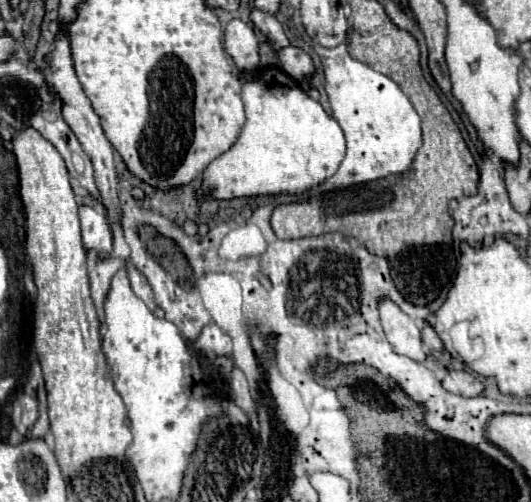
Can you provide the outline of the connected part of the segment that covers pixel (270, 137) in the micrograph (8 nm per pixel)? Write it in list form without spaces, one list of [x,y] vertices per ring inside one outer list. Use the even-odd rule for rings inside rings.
[[[279,66],[261,68],[257,78],[243,82],[241,98],[247,122],[231,150],[205,168],[203,194],[213,194],[215,200],[303,194],[337,172],[345,156],[345,136],[339,122]]]

